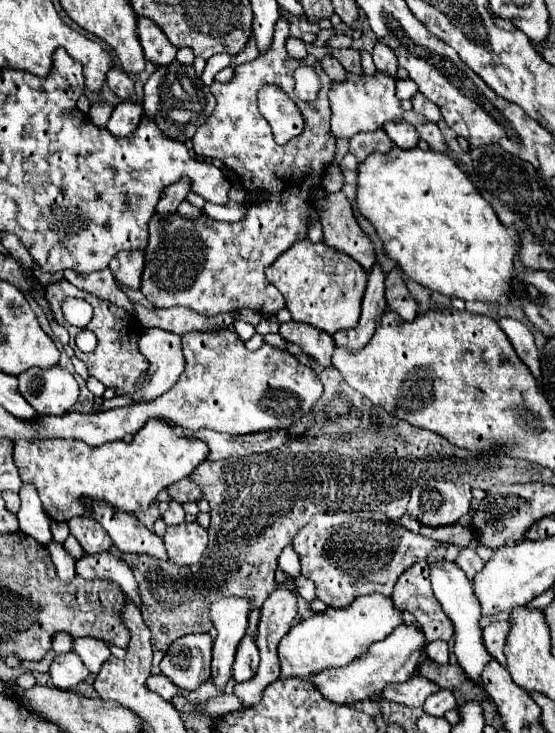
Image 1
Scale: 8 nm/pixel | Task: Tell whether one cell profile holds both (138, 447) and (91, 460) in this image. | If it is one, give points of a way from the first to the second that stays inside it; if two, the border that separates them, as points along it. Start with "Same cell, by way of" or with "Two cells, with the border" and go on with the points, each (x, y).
Same cell, by way of (115, 452)

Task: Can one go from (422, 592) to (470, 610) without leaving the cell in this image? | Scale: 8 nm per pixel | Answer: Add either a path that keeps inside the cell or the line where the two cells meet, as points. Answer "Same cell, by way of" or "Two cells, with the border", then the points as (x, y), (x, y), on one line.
Two cells, with the border (427, 560), (429, 580), (431, 581), (434, 595), (440, 602), (444, 613), (454, 624), (453, 637)

